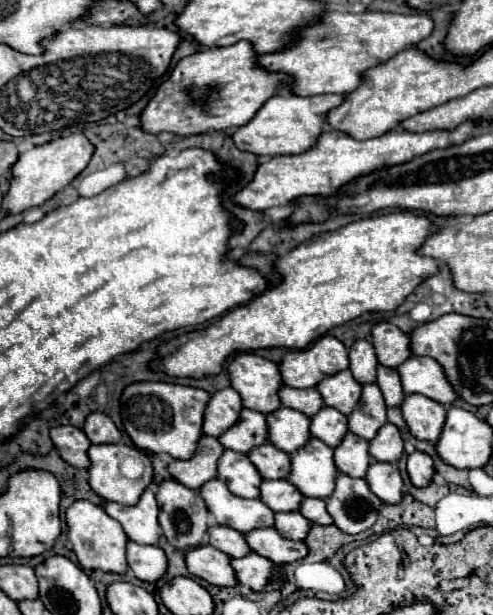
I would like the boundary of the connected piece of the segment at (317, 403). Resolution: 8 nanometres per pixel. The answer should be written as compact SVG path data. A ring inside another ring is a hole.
M281 386L279 400L283 406L299 410L305 416L313 416L323 406L323 398L315 388L299 390L299 388L291 388L291 386Z

